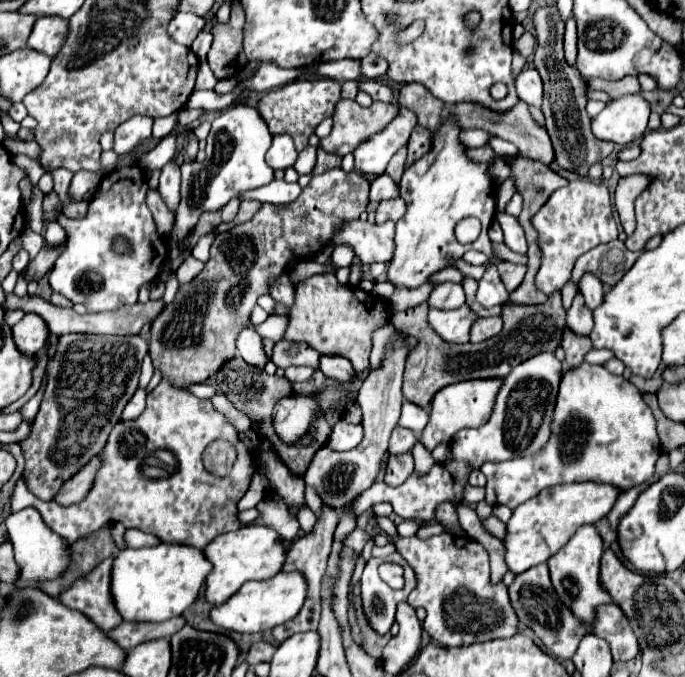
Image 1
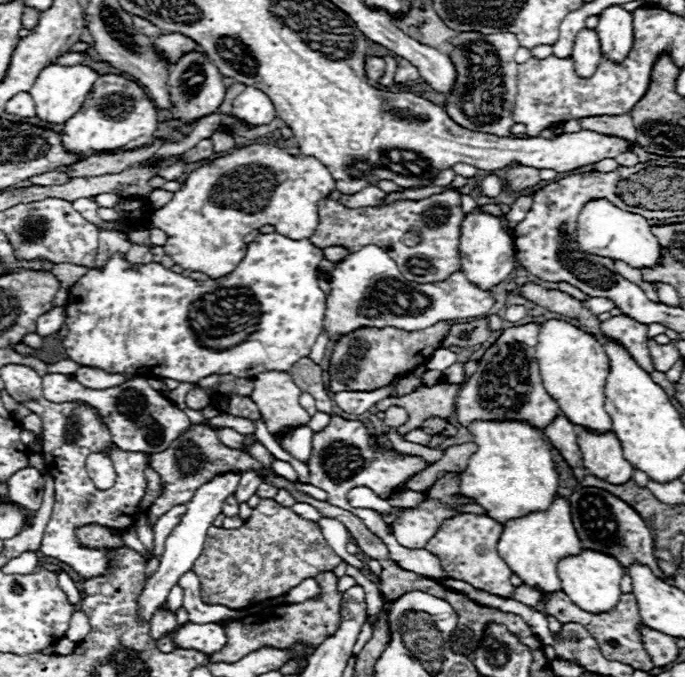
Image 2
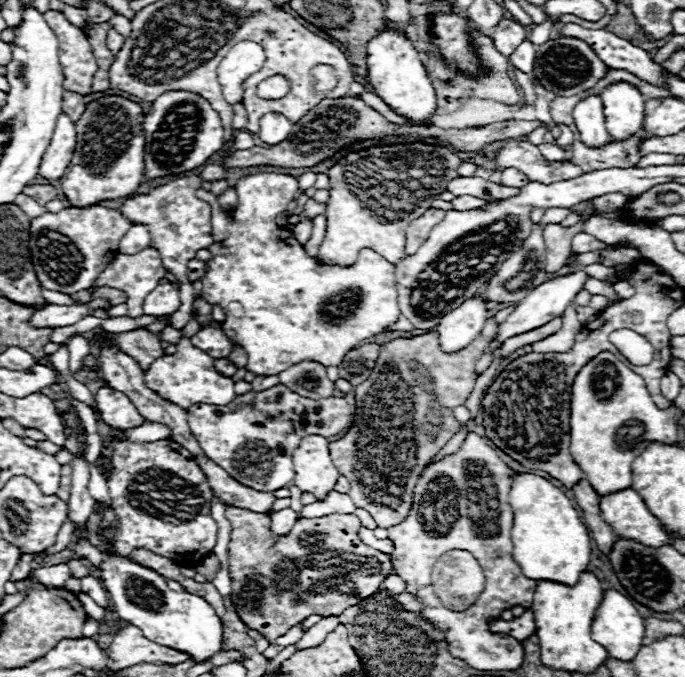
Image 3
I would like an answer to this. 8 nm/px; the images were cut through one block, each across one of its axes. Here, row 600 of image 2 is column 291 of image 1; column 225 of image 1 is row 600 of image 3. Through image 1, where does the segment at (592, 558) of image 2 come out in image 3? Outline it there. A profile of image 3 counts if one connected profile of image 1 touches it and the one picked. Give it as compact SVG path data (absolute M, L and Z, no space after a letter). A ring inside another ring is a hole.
M606 590L600 608L596 610L596 618L592 622L592 638L598 644L604 644L608 654L616 660L634 660L636 652L642 648L644 638L644 618L638 614L638 610L632 606L632 602L622 596L616 590Z

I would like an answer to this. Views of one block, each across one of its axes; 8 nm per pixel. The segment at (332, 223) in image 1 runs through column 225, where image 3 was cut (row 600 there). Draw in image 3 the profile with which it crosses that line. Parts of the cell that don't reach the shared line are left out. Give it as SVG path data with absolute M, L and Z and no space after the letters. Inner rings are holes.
M226 506L226 518L232 524L232 540L228 544L228 564L232 576L232 602L236 612L248 628L262 632L270 642L286 634L292 626L300 624L310 614L330 616L322 618L296 642L298 650L318 644L326 634L338 626L338 618L346 608L358 604L360 600L376 594L386 576L392 574L394 566L388 554L366 546L360 536L360 520L354 514L328 514L322 518L300 518L288 536L272 536L268 530L268 514L258 514L246 508Z

